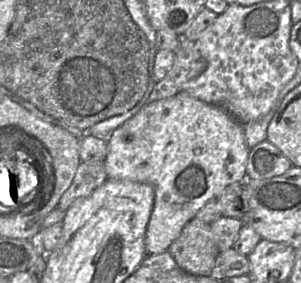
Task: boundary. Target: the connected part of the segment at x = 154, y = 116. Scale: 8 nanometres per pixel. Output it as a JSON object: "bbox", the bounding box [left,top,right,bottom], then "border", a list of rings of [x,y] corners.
{"bbox":[104,91,250,255],"border":[[[186,91],[147,102],[135,115],[113,130],[106,141],[104,162],[109,179],[149,183],[155,189],[154,206],[145,237],[147,255],[168,252],[185,225],[206,203],[215,200],[228,185],[246,178],[250,149],[245,141],[243,125],[221,106],[204,102]]]}

